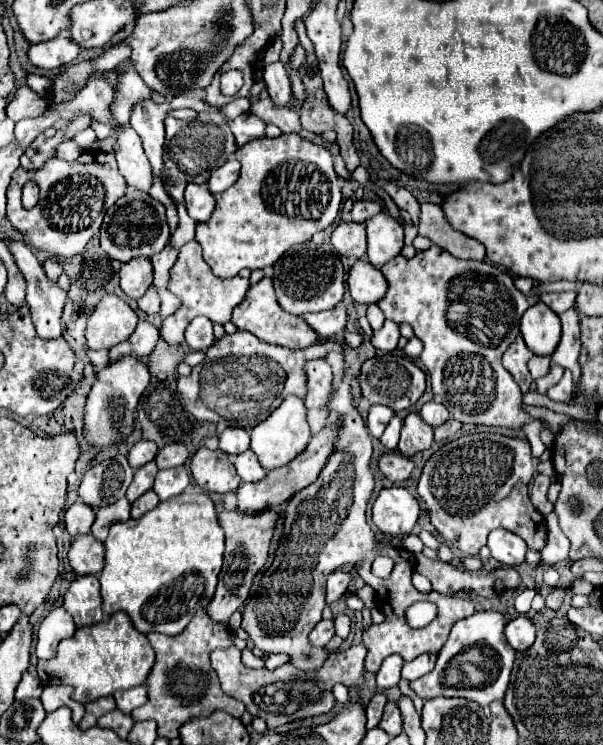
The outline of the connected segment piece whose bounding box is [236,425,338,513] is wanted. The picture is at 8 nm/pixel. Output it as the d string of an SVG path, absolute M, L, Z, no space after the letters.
M336 425L324 427L324 429L310 441L310 445L308 445L292 463L288 463L288 467L270 471L262 481L242 483L242 485L238 487L238 491L236 491L236 495L238 495L236 511L240 511L240 513L260 513L260 511L264 511L264 509L282 505L282 503L288 501L296 491L308 487L310 483L314 483L314 481L316 481L316 475L322 471L322 467L324 467L324 463L326 463L330 451L332 451L332 443L336 441L336 431L338 431Z

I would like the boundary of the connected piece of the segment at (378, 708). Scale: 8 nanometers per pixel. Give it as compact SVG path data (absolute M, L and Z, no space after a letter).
M376 693L368 707L366 707L366 717L368 717L368 723L366 723L366 729L372 729L380 723L380 717L382 717L382 711L384 711L384 705L386 705L386 695L384 693Z

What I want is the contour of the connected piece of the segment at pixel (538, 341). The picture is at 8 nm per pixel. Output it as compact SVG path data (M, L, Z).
M542 301L530 305L520 319L520 333L536 355L552 355L560 341L560 319Z

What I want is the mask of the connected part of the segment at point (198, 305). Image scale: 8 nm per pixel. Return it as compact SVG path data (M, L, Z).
M190 241L186 243L182 249L180 249L180 255L178 255L178 261L176 265L170 269L170 283L168 283L168 289L182 301L182 305L178 307L178 311L170 317L166 317L162 321L162 327L160 327L160 335L164 337L166 343L170 345L178 345L184 341L184 329L188 327L188 323L198 317L198 315L204 315L208 317L212 323L228 323L230 317L232 317L232 309L242 303L242 299L246 297L246 291L248 291L248 279L242 279L242 277L232 277L232 279L220 279L212 273L212 269L206 265L206 261L202 259L202 249L196 241Z

